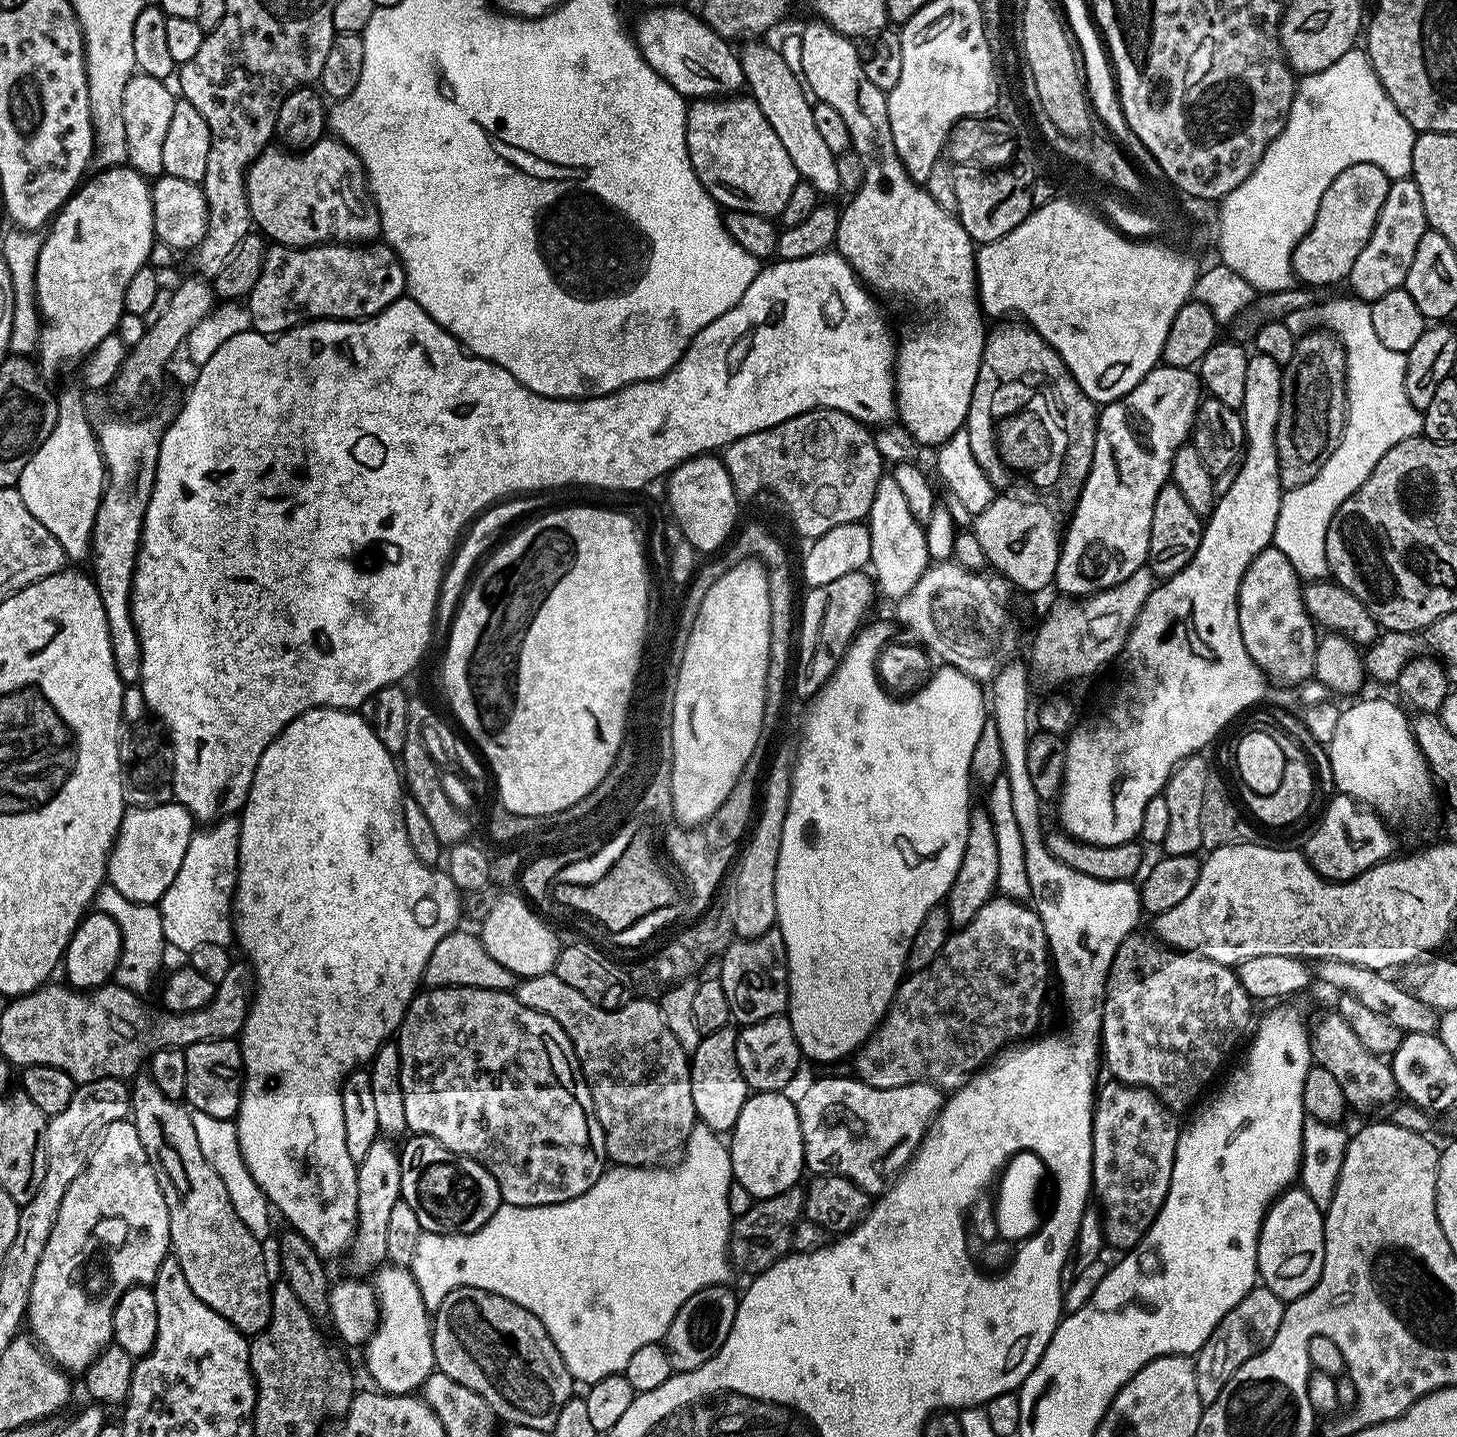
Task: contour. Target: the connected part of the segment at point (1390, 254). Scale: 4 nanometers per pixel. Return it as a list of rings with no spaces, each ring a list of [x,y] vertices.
[[[1394,180],[1386,190],[1386,202],[1382,202],[1382,210],[1378,210],[1378,222],[1374,222],[1374,230],[1370,234],[1370,242],[1362,246],[1362,254],[1358,254],[1354,266],[1350,266],[1350,274],[1346,281],[1352,287],[1351,295],[1369,302],[1382,298],[1382,294],[1390,294],[1390,290],[1402,288],[1406,282],[1406,274],[1410,274],[1410,262],[1414,262],[1414,250],[1418,250],[1418,241],[1422,234],[1429,231],[1426,222],[1426,210],[1422,207],[1422,193],[1415,180]]]

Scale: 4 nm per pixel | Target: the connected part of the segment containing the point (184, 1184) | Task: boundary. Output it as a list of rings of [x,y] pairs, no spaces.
[[[151,1074],[137,1075],[131,1081],[130,1091],[130,1119],[138,1130],[146,1158],[150,1158],[154,1178],[158,1178],[158,1186],[162,1190],[162,1198],[166,1198],[166,1210],[170,1218],[171,1255],[178,1258],[178,1266],[182,1266],[182,1274],[186,1274],[190,1290],[194,1290],[194,1294],[198,1294],[198,1298],[202,1298],[210,1310],[222,1314],[222,1318],[226,1318],[226,1322],[230,1322],[239,1332],[260,1332],[270,1322],[274,1283],[273,1277],[268,1277],[268,1264],[264,1261],[265,1245],[238,1218],[225,1183],[202,1154],[191,1122],[192,1112],[181,1101],[166,1098],[166,1094],[158,1090],[158,1082],[154,1082]]]

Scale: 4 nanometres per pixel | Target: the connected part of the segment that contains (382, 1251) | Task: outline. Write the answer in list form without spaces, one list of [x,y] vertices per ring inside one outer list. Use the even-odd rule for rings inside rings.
[[[378,1138],[366,1158],[356,1169],[358,1178],[358,1206],[360,1207],[360,1223],[356,1229],[356,1237],[346,1253],[348,1264],[353,1273],[368,1274],[377,1266],[388,1260],[386,1254],[387,1222],[394,1207],[394,1202],[401,1200],[400,1187],[402,1186],[402,1170],[400,1169],[400,1153],[397,1145],[391,1139]]]

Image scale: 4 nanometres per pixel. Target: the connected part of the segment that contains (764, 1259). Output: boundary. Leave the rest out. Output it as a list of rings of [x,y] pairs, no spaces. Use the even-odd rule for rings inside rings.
[[[797,1186],[774,1198],[756,1200],[752,1208],[746,1210],[746,1214],[733,1219],[728,1254],[731,1263],[739,1271],[741,1268],[744,1272],[752,1272],[751,1274],[762,1273],[793,1251],[792,1237],[804,1216],[804,1193],[805,1189]]]

